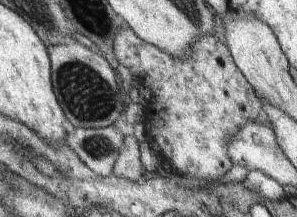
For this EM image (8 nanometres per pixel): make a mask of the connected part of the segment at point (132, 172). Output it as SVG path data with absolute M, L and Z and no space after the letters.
M129 130L127 132L124 146L121 148L117 159L115 160L113 173L120 178L139 182L148 176L148 173L141 164L141 152L139 152L139 143Z

